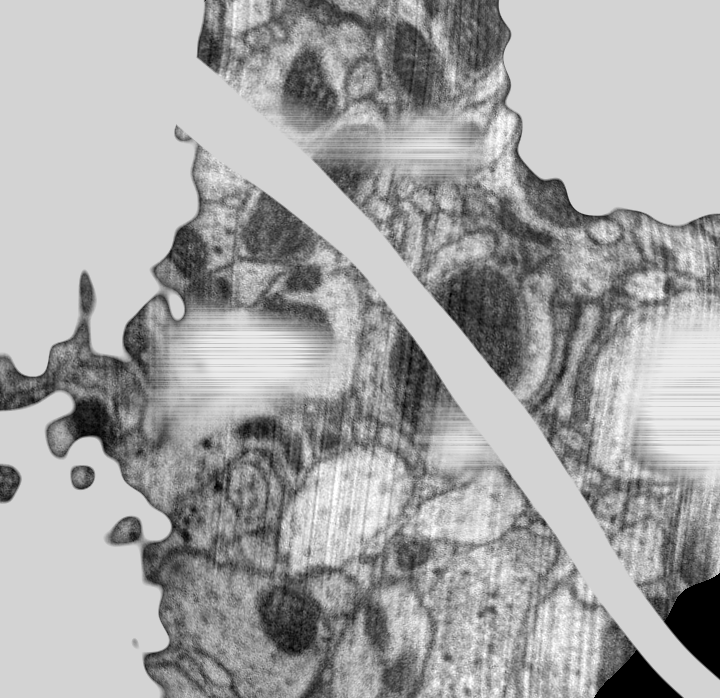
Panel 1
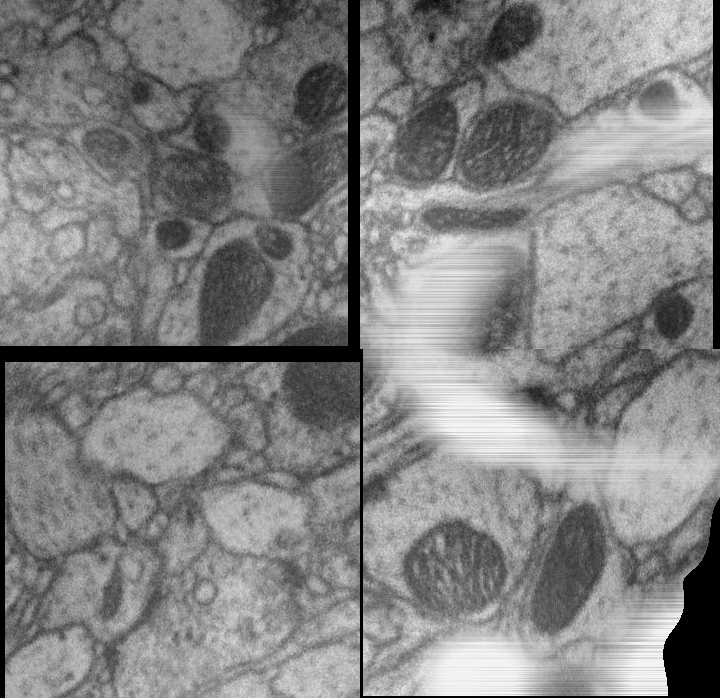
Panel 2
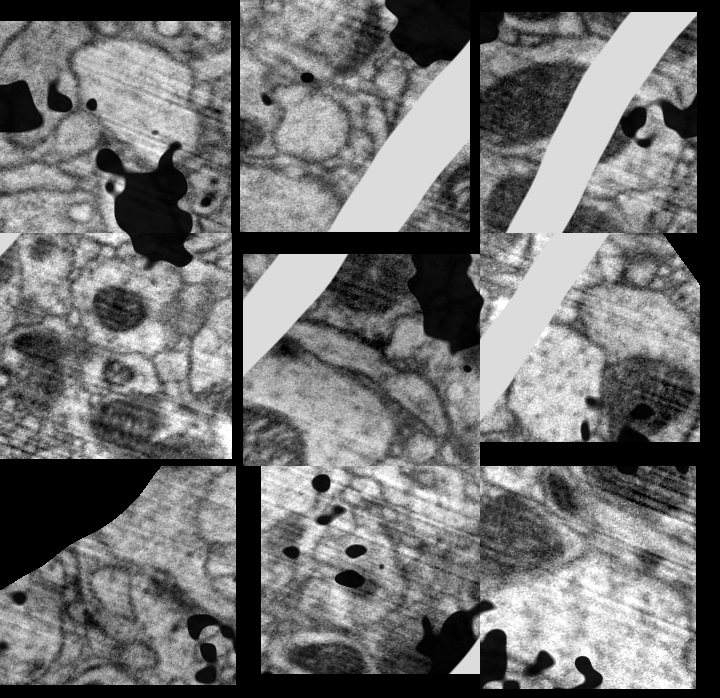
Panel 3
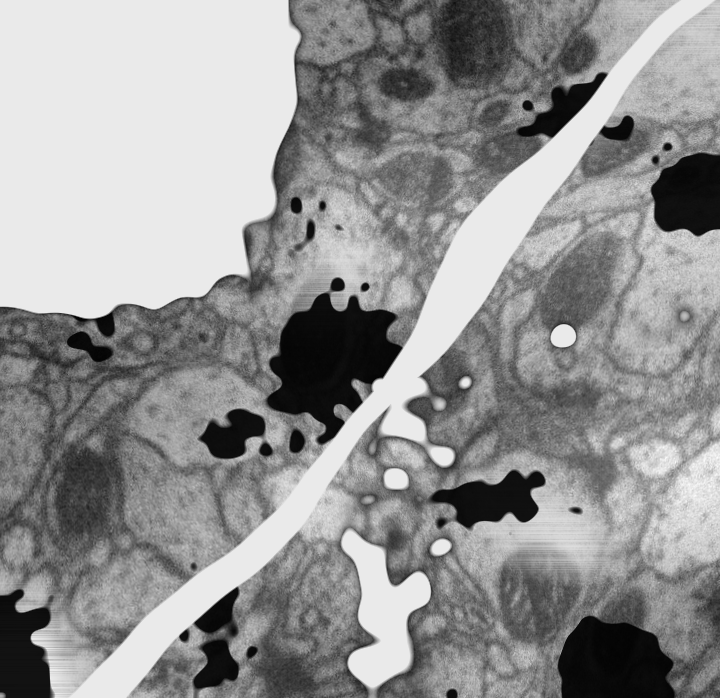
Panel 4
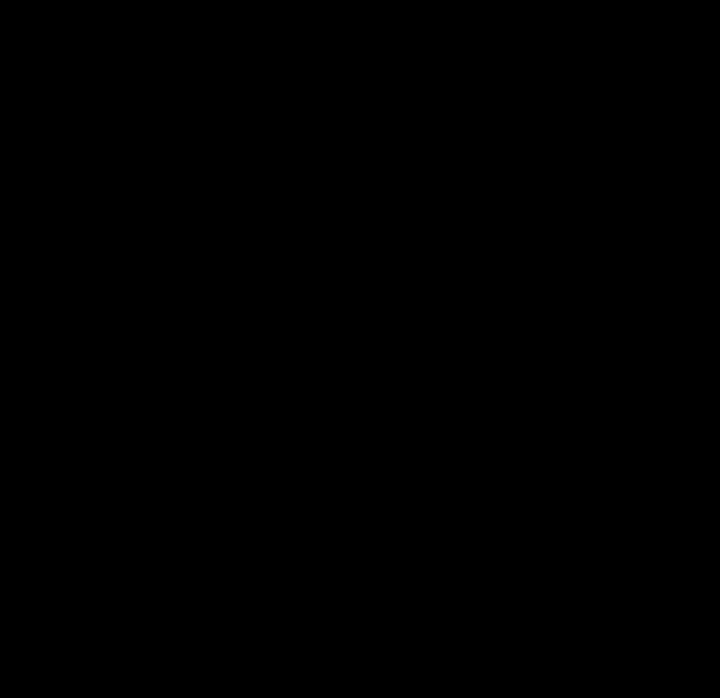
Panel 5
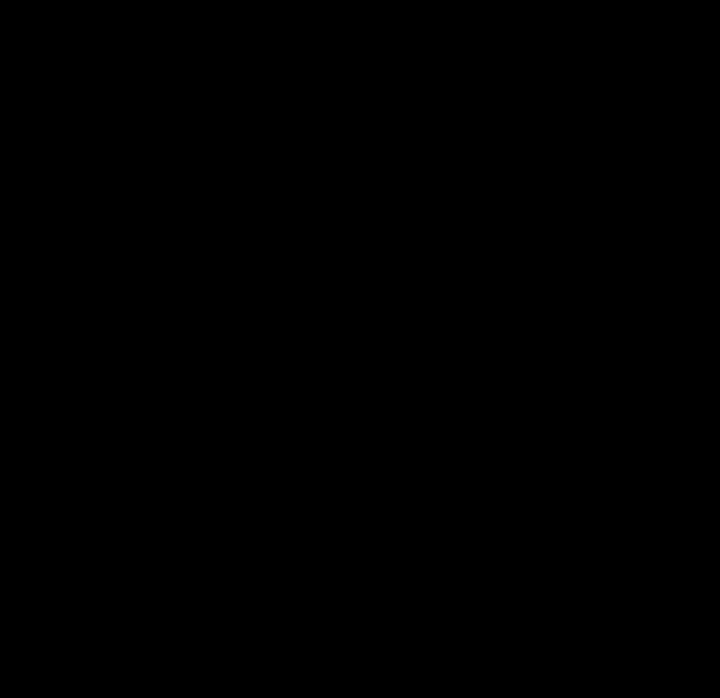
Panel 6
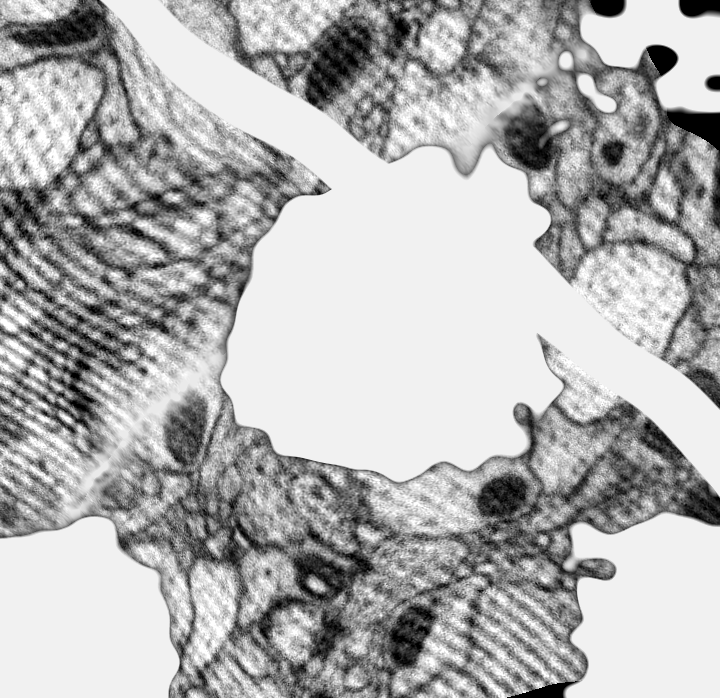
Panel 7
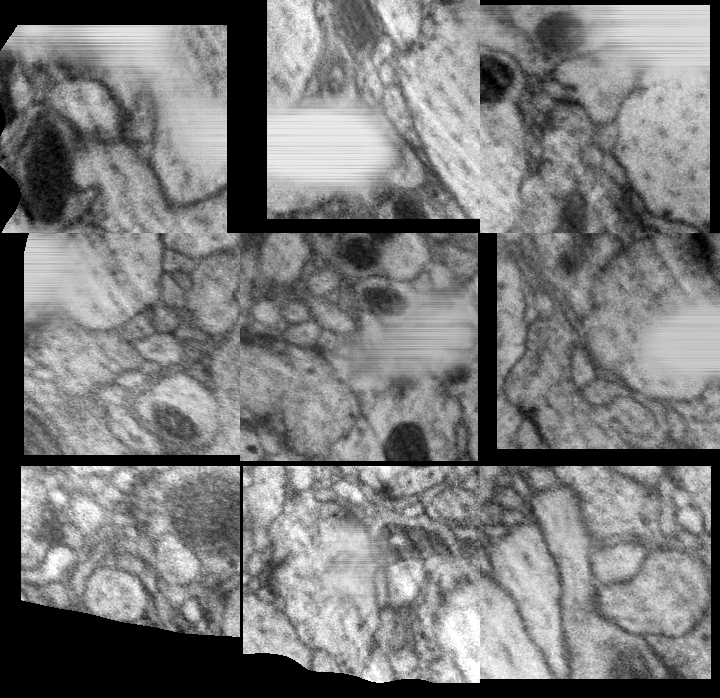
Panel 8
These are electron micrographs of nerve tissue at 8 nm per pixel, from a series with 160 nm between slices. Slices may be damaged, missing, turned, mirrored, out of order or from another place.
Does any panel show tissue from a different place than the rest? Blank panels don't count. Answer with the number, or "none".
none

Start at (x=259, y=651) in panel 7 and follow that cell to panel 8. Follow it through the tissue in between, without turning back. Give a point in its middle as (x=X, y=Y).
(x=612, y=564)

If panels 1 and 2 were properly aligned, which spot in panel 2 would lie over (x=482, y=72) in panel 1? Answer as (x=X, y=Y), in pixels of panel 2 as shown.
(x=492, y=177)

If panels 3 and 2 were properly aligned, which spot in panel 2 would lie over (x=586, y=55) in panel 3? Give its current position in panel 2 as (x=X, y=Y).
(x=215, y=244)

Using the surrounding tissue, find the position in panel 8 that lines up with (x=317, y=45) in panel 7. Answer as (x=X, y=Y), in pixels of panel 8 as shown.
(x=311, y=60)

